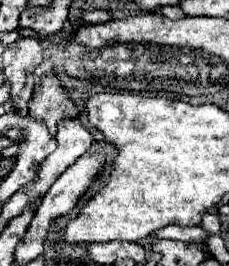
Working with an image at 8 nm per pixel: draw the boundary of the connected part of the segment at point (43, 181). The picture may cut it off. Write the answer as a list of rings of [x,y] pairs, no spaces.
[[[62,119],[58,123],[58,133],[56,133],[58,147],[52,155],[48,155],[40,167],[38,175],[34,179],[36,187],[36,197],[30,199],[30,203],[36,203],[46,191],[52,187],[52,183],[80,157],[84,155],[90,145],[92,145],[92,135],[90,131],[80,123],[80,119]]]

